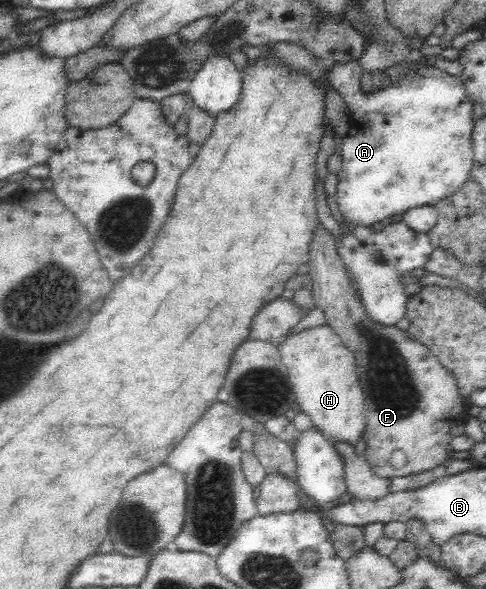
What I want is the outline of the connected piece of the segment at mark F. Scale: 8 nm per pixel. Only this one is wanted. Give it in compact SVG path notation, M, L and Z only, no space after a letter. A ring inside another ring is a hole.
M322 224L315 229L310 256L307 272L313 279L311 290L315 307L323 311L327 325L341 337L343 344L354 354L356 360L357 378L365 405L366 429L363 435L366 449L363 453L373 472L385 478L404 477L443 464L450 456L450 442L453 438L450 431L455 425L465 424L467 408L470 405L468 398L459 395L457 378L439 362L427 346L406 331L395 325L384 326L371 321L359 292L352 286L348 270L338 256L335 238ZM396 450L403 451L407 458L407 462L400 468L393 467L389 461Z

